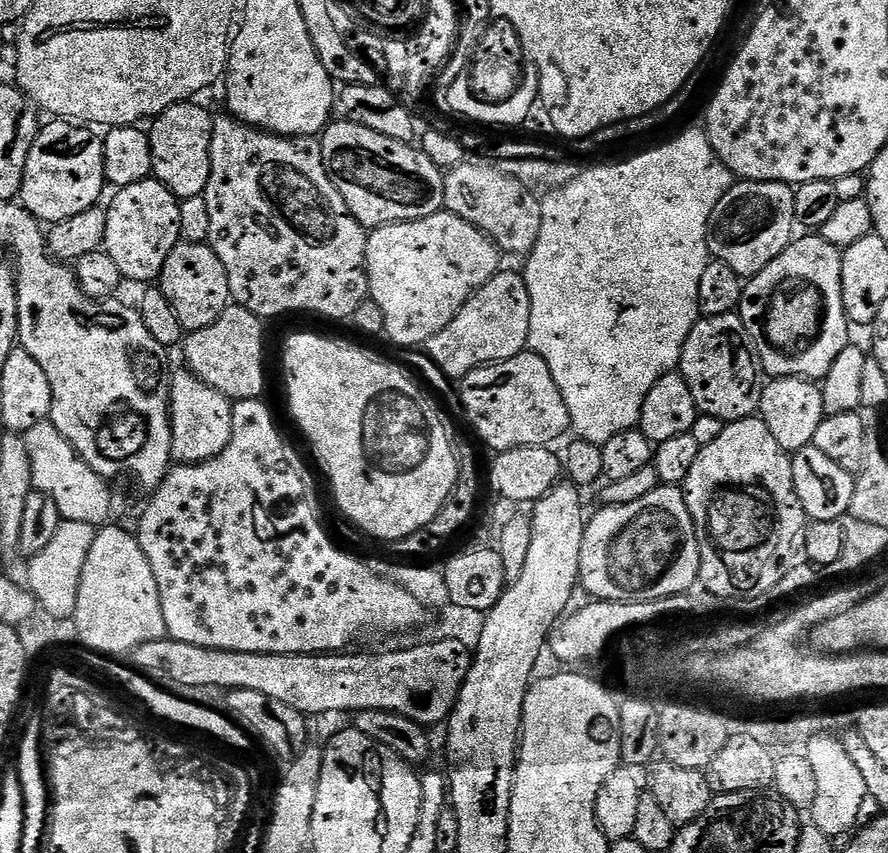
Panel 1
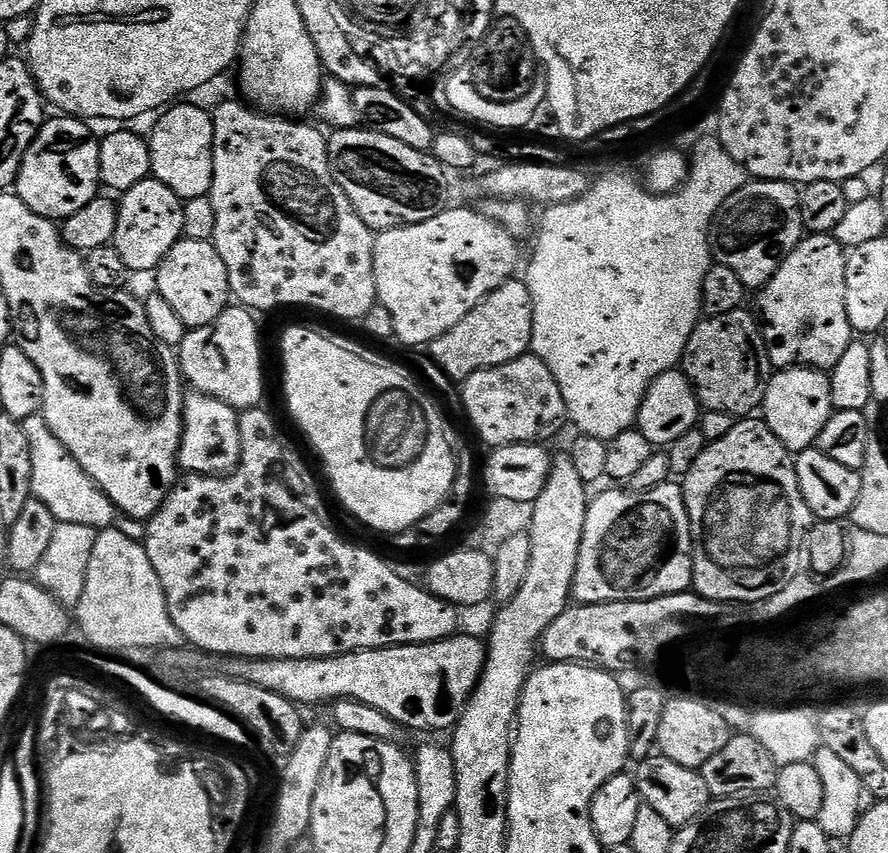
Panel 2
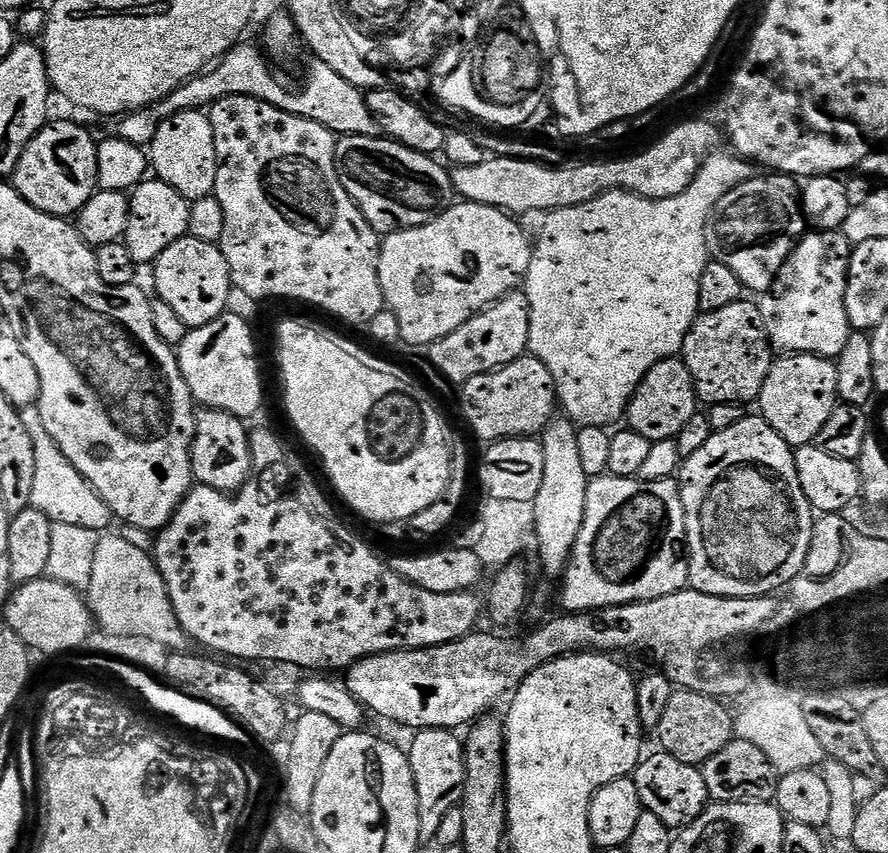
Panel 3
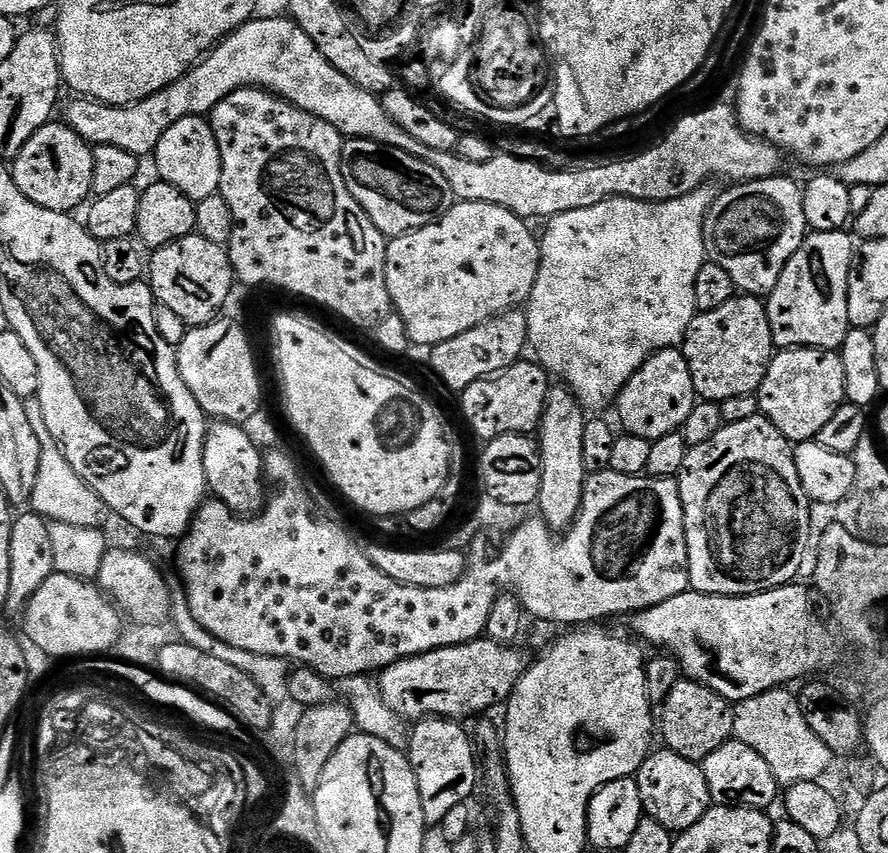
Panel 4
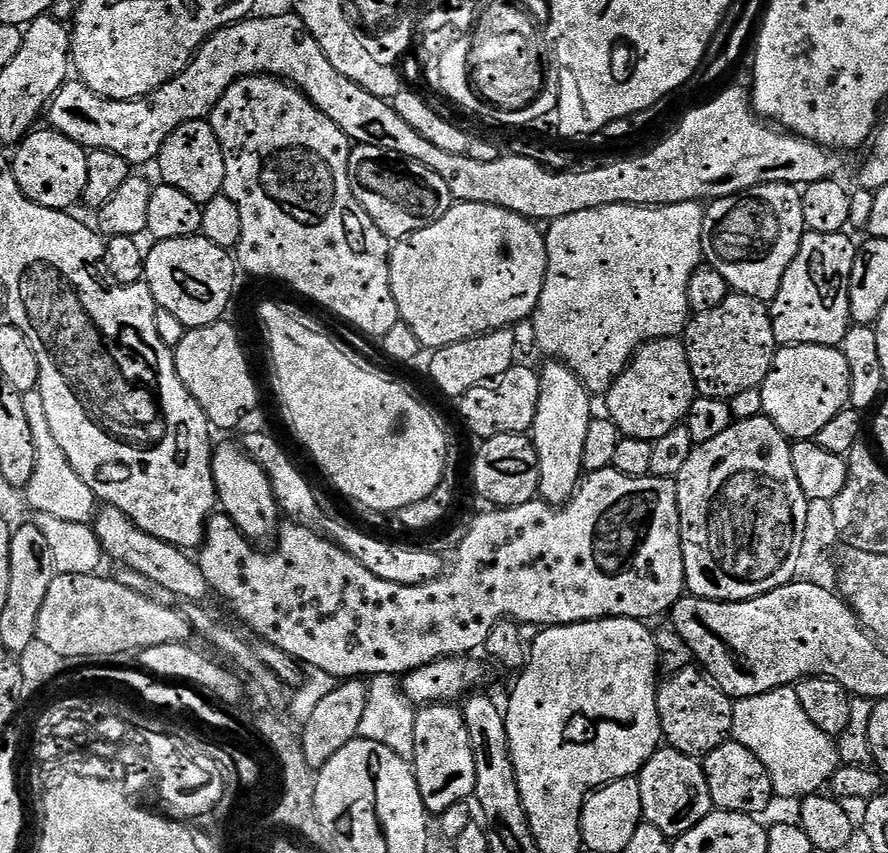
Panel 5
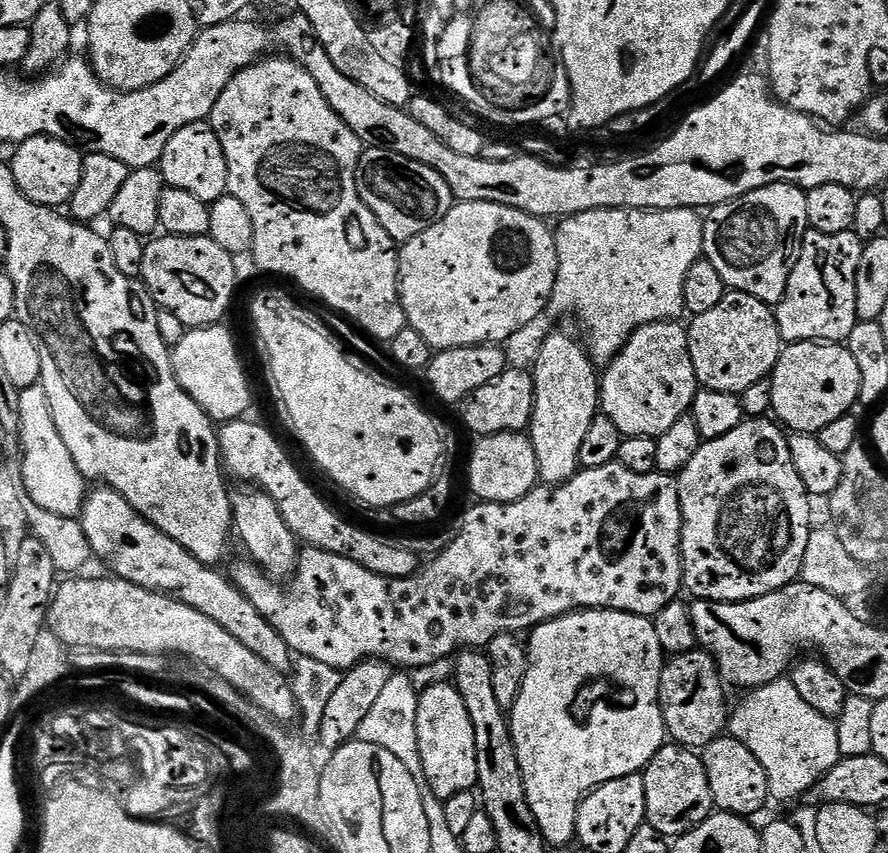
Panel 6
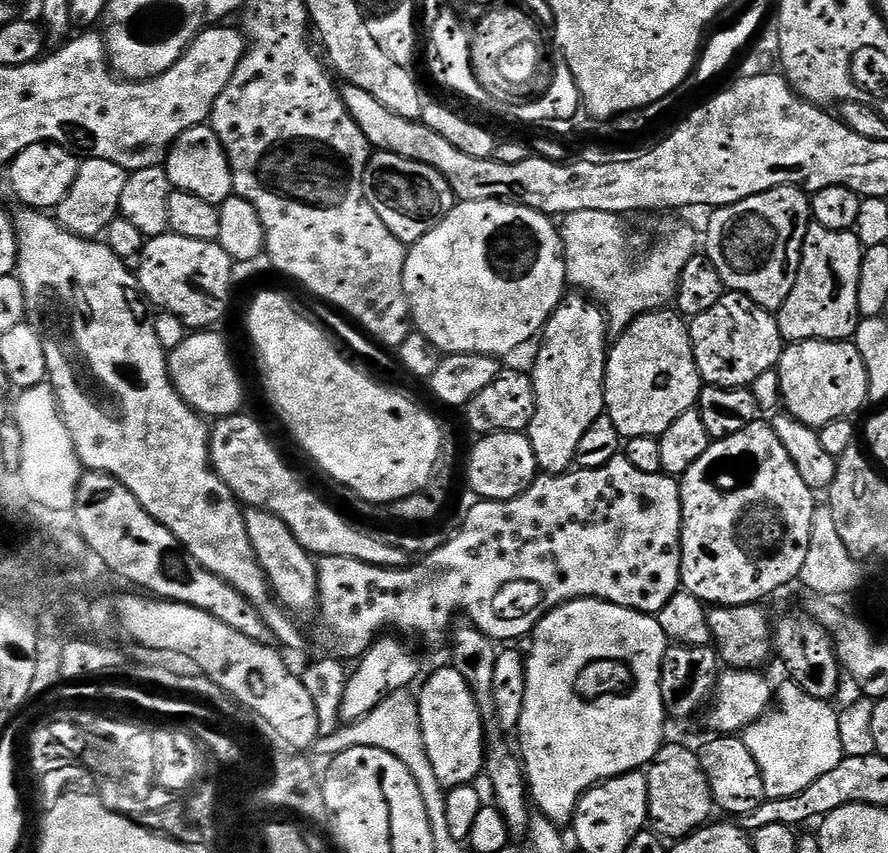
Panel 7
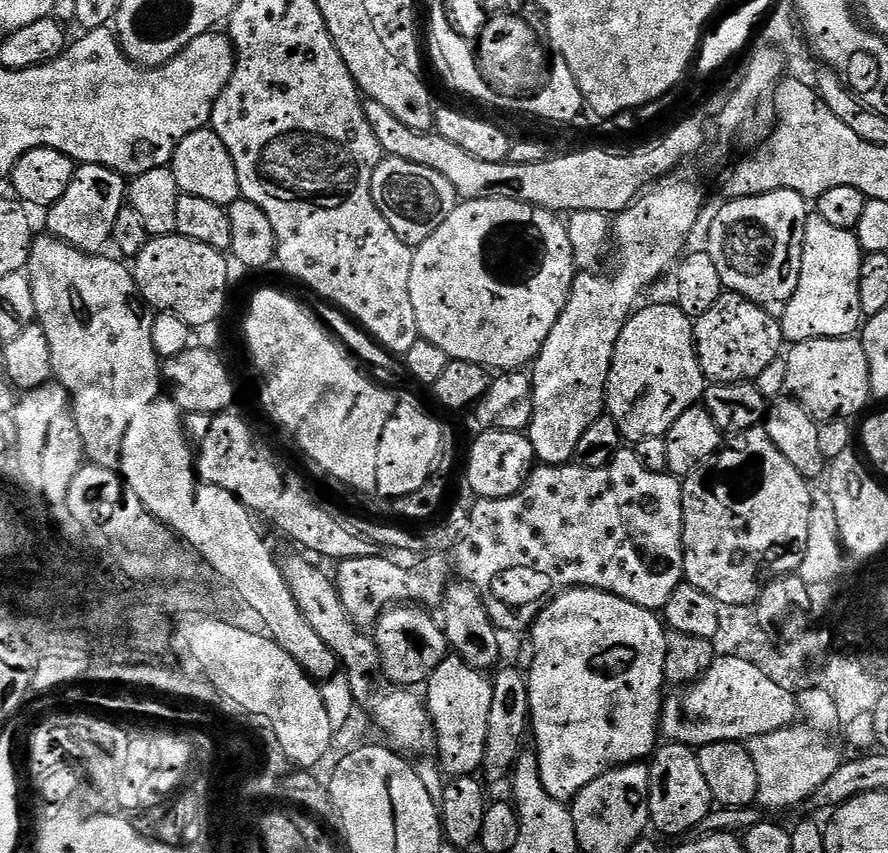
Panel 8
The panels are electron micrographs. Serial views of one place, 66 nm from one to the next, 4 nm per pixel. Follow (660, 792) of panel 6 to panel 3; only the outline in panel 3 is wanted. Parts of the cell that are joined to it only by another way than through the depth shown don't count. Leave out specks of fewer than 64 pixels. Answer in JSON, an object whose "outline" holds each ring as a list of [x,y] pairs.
{"outline":[[[663,750],[657,753],[657,756],[645,755],[636,765],[634,779],[638,786],[638,798],[644,804],[644,810],[658,814],[668,828],[683,830],[694,823],[710,803],[706,778],[697,765],[678,762],[678,758]]]}

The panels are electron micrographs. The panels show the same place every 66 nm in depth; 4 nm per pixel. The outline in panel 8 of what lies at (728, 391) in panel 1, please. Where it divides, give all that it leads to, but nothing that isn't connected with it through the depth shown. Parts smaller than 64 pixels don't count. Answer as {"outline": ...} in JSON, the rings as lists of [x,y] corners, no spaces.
{"outline":[[[725,291],[706,314],[695,317],[694,331],[698,362],[705,377],[718,384],[755,382],[758,374],[777,360],[786,344],[777,317],[744,296],[729,291]]]}

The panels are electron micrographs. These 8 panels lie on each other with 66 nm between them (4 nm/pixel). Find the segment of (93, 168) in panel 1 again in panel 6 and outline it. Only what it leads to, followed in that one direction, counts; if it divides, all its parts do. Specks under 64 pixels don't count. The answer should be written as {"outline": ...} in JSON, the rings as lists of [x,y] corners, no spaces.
{"outline":[[[35,136],[24,140],[10,156],[14,182],[30,198],[30,202],[41,204],[43,208],[59,209],[59,204],[67,205],[72,199],[74,190],[78,190],[78,182],[82,178],[84,156],[75,144],[67,144],[53,136]]]}

